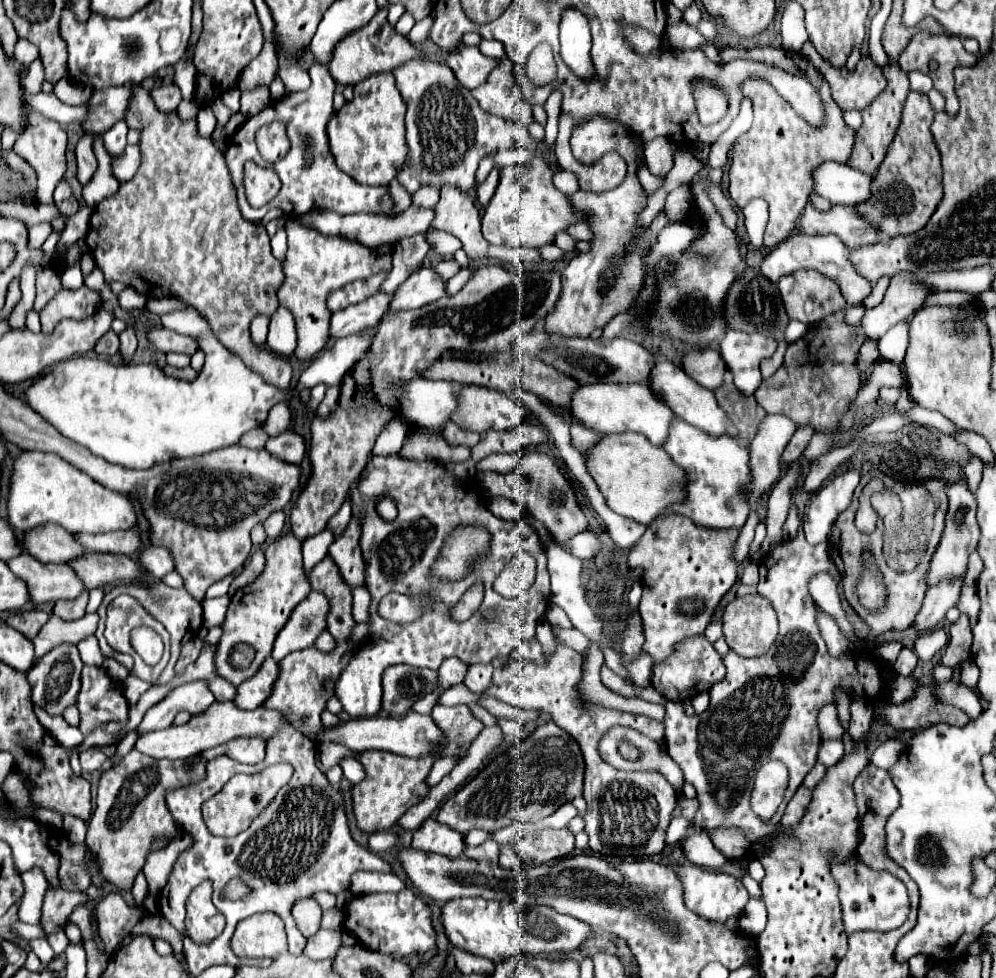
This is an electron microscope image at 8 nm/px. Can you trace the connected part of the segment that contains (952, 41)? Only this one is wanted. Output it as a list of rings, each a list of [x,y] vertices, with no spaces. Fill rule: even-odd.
[[[918,32],[912,40],[910,40],[910,44],[906,46],[906,50],[900,54],[900,68],[902,68],[902,72],[912,72],[912,70],[918,70],[918,72],[924,72],[924,74],[930,74],[932,76],[932,80],[934,80],[934,88],[944,96],[944,100],[946,100],[946,114],[950,116],[950,118],[954,118],[956,114],[958,114],[958,98],[956,98],[956,94],[954,94],[954,76],[952,76],[952,72],[954,72],[954,68],[956,66],[974,66],[978,62],[978,56],[976,54],[970,54],[970,52],[966,52],[964,50],[964,46],[962,46],[962,42],[960,42],[960,36],[948,36],[948,34],[940,34],[940,36],[930,36],[930,34],[926,34],[926,32]],[[930,60],[936,60],[938,62],[938,68],[934,70],[934,72],[930,72],[930,68],[928,68],[928,62]]]

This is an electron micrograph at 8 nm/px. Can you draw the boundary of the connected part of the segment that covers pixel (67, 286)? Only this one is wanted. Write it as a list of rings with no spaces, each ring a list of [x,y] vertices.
[[[80,264],[72,266],[70,270],[66,270],[62,274],[62,288],[64,290],[78,290],[82,284],[84,284],[84,280],[82,280],[82,272],[80,272]]]

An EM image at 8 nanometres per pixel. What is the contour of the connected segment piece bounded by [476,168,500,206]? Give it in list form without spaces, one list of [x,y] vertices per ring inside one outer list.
[[[492,168],[492,172],[488,174],[488,178],[478,186],[478,196],[476,196],[476,200],[478,200],[480,206],[484,206],[486,200],[492,198],[492,194],[494,194],[494,190],[496,190],[496,186],[498,186],[498,180],[500,180],[500,168]]]

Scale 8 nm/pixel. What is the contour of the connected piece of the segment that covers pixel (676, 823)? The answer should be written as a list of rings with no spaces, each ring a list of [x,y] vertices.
[[[674,816],[672,822],[670,822],[670,828],[668,828],[668,838],[666,838],[666,844],[668,846],[674,846],[676,842],[684,840],[686,838],[686,830],[688,830],[690,822],[684,818],[684,816]]]

